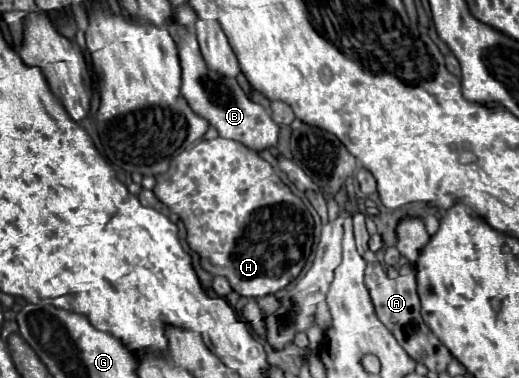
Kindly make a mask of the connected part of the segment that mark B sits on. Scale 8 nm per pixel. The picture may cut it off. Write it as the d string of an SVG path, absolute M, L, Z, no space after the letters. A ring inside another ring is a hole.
M178 26L176 42L178 42L178 58L180 58L180 66L182 66L180 94L186 98L188 106L198 116L208 120L208 124L212 124L222 138L238 140L256 152L264 150L268 146L276 146L278 144L278 124L270 118L268 110L264 110L260 104L248 100L248 96L242 92L242 88L238 86L238 82L234 78L220 76L218 72L212 72L204 64L194 30L188 26Z

